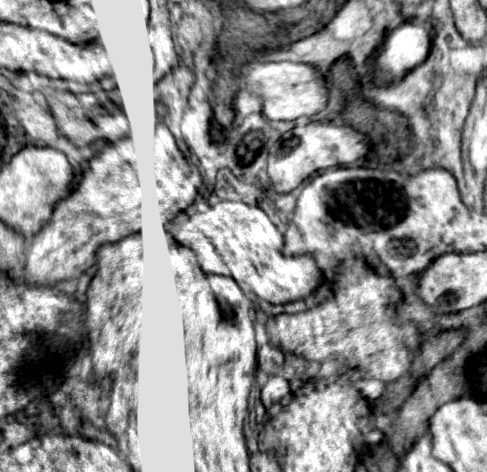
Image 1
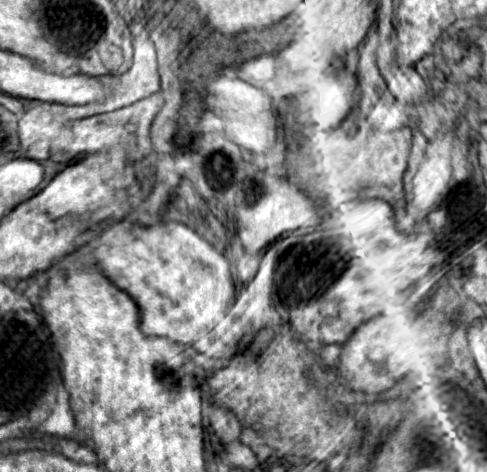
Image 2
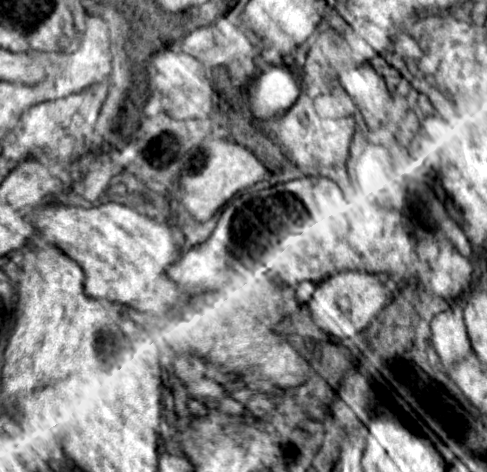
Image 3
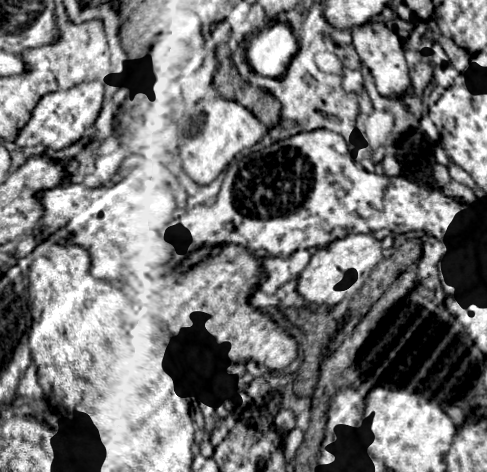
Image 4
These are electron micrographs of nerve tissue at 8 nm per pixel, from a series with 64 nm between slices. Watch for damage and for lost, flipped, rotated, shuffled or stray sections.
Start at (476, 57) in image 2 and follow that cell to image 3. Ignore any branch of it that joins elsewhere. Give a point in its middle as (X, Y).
(429, 63)

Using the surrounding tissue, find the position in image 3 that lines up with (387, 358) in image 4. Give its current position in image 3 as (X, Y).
(386, 401)

